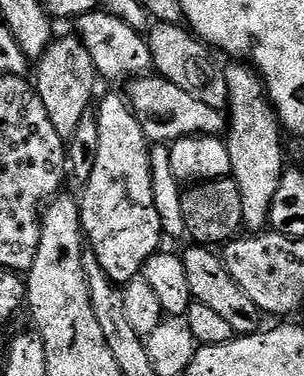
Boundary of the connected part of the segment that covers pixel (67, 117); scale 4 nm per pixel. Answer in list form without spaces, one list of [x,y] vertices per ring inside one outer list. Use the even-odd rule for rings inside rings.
[[[59,35],[48,46],[42,59],[37,61],[36,68],[38,68],[36,87],[44,102],[44,110],[48,110],[48,122],[52,122],[52,126],[56,126],[56,134],[60,134],[60,138],[68,142],[72,134],[76,134],[80,118],[84,118],[84,114],[91,111],[92,101],[95,99],[96,69],[92,62],[92,54],[88,54],[84,42],[79,40],[77,35]]]

